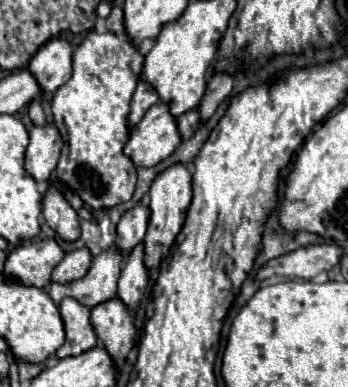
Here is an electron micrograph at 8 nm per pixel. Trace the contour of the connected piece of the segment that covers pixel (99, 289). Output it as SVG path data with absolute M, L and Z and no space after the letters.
M104 251L94 257L88 273L72 283L52 283L48 295L54 303L66 297L76 299L80 305L92 309L104 301L116 297L116 281L120 277L122 255L118 251Z

